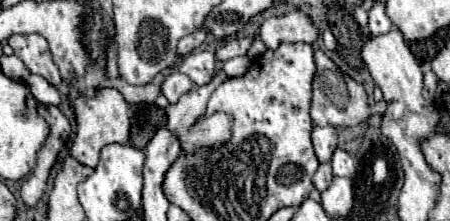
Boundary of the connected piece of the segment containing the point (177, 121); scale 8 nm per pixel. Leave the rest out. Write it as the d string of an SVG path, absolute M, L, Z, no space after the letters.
M219 73L211 83L201 85L201 87L193 87L189 93L185 93L185 95L181 97L181 101L177 101L175 105L169 105L165 109L167 125L169 125L169 129L181 139L181 147L183 147L185 151L195 151L195 149L199 149L199 147L215 147L215 145L219 145L219 143L225 143L225 141L231 137L231 133L229 133L229 129L231 129L231 119L229 119L227 115L223 115L223 113L217 113L217 115L213 115L213 117L207 117L207 119L203 119L203 125L197 125L197 119L205 113L205 103L207 103L207 99L209 99L209 95L211 95L211 93L215 91L215 87L221 85L225 79L227 79L225 73Z

